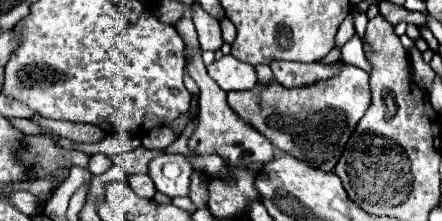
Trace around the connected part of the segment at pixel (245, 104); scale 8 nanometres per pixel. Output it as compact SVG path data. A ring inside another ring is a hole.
M347 64L339 76L307 88L287 90L275 82L269 86L257 84L251 92L229 92L227 104L279 150L327 172L335 168L359 118L363 118L371 104L369 72Z

